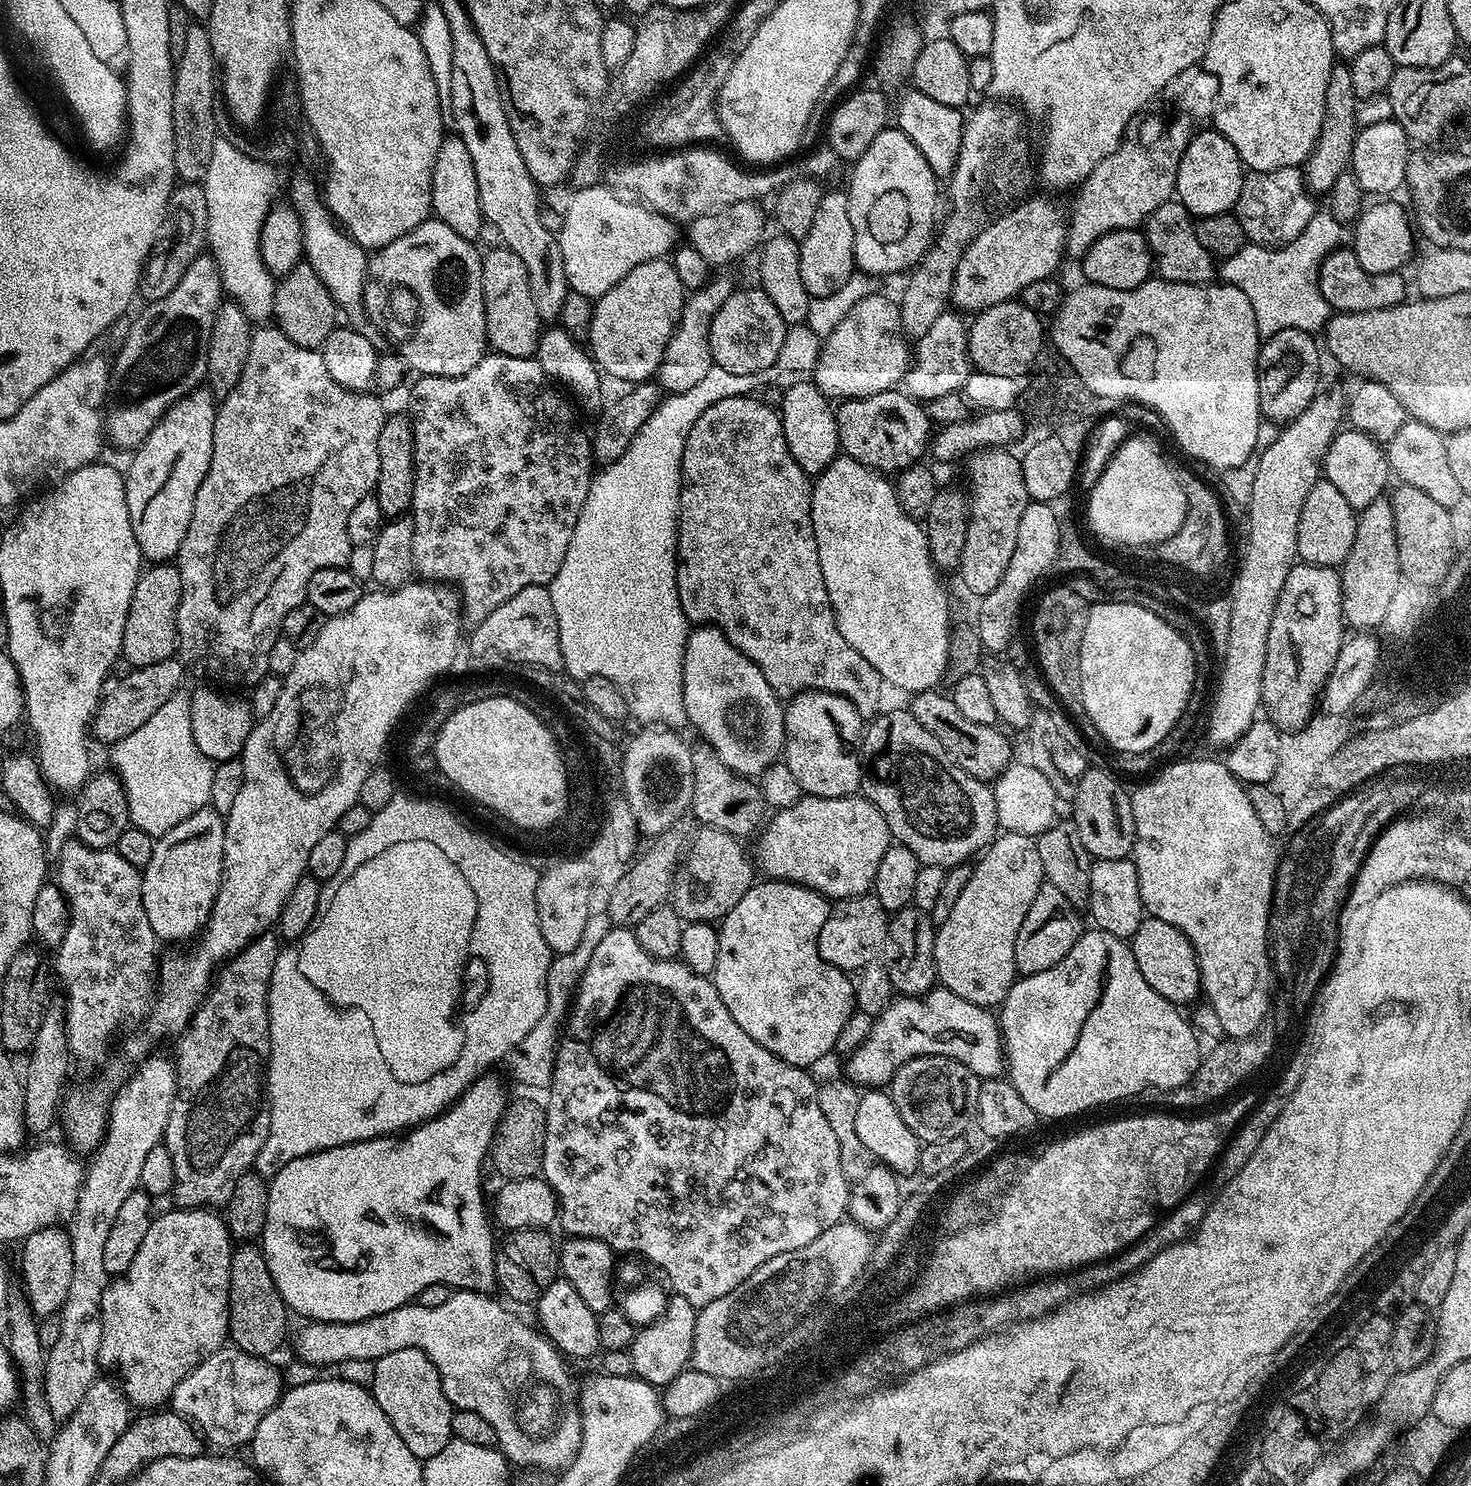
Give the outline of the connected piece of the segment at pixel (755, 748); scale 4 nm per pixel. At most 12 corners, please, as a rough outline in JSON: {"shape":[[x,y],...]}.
{"shape":[[712,625],[683,654],[685,719],[756,778],[781,759],[785,705]]}

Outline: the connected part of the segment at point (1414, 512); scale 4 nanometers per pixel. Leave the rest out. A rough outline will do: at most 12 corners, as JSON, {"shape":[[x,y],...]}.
{"shape":[[1415,482],[1391,489],[1402,572],[1444,577],[1449,509]]}

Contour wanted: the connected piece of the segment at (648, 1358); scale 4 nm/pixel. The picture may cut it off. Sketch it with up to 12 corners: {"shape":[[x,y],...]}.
{"shape":[[672,1294],[637,1331],[635,1375],[667,1386],[689,1367],[697,1308]]}

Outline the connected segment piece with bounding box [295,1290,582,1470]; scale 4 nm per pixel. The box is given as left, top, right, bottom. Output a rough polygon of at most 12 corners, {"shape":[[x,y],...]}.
{"shape":[[482,1292],[308,1322],[317,1366],[422,1350],[509,1465],[580,1451],[580,1384]]}

